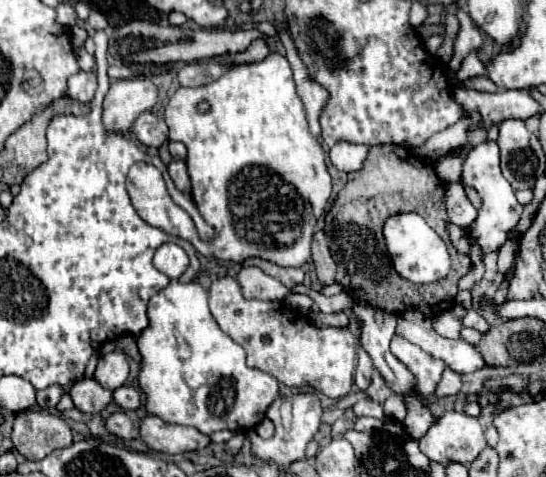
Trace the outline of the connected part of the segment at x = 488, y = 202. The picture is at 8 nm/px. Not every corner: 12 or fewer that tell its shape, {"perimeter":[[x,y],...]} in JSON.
{"perimeter":[[497,142],[463,160],[463,184],[483,198],[469,230],[485,254],[499,250],[523,206],[501,174]]}

